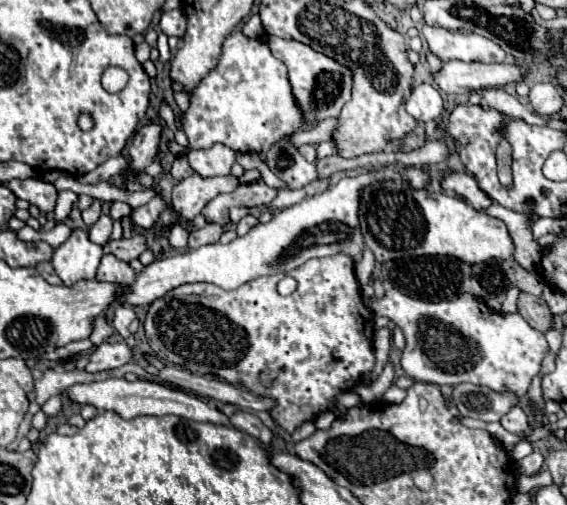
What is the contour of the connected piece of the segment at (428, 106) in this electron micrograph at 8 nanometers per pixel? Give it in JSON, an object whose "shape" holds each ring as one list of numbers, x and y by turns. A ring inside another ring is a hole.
{"shape":[[431,84,415,86,407,100,407,112,419,122,429,122,439,118,443,112,443,100,439,96,439,90,433,88]]}

